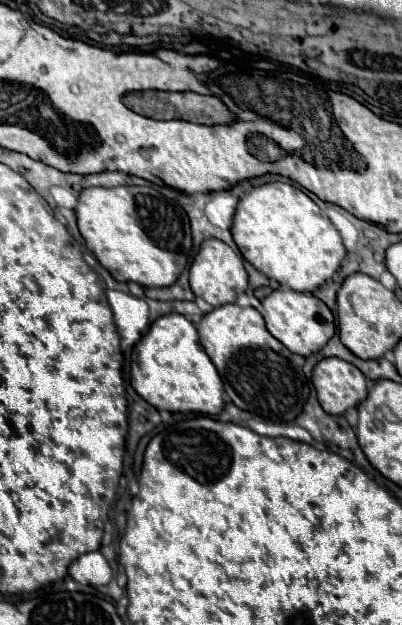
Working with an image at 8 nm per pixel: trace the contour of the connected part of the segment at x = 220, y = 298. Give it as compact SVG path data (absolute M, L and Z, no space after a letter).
M209 239L201 243L201 249L195 261L191 263L189 285L197 297L203 297L213 307L219 307L225 303L235 303L235 299L247 291L249 281L247 281L247 271L243 267L243 261L237 257L237 253L227 243L219 239Z

